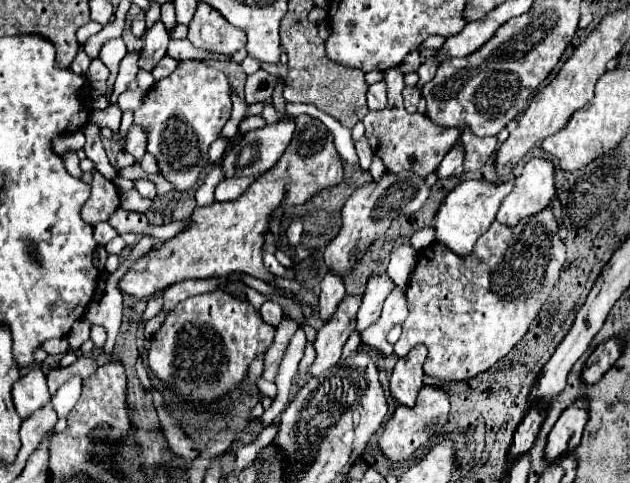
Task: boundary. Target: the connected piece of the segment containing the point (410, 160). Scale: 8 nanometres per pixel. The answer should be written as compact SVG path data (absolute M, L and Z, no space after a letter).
M389 68L387 72L383 72L383 82L387 84L387 106L383 110L373 110L367 112L367 116L363 118L365 124L365 138L371 146L371 150L383 160L385 168L393 174L399 174L403 170L415 172L417 176L425 178L427 174L435 172L435 168L439 166L439 160L443 160L443 156L455 146L457 138L459 138L459 130L457 128L441 128L431 124L429 116L425 114L409 114L403 106L403 98L401 98L401 90L403 90L403 72L401 68Z

